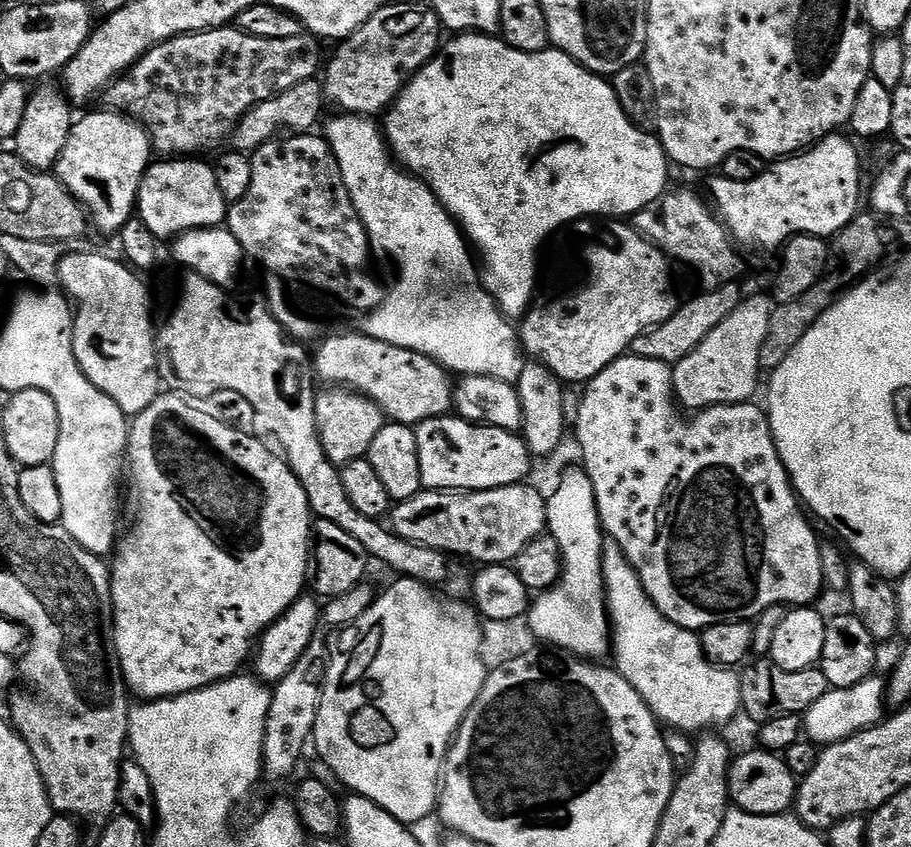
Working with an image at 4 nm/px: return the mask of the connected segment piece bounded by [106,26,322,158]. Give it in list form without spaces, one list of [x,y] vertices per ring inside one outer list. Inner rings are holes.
[[[235,26],[175,36],[150,49],[130,71],[107,88],[107,107],[137,120],[148,131],[153,149],[161,157],[192,158],[204,154],[200,152],[207,148],[218,147],[223,140],[225,143],[231,137],[233,128],[254,106],[313,79],[316,71],[322,68],[319,46],[308,34],[271,40],[254,38]]]

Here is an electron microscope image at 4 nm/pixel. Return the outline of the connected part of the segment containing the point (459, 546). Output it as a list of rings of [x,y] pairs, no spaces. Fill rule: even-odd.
[[[528,482],[511,484],[505,488],[491,488],[485,492],[441,492],[422,490],[414,498],[401,500],[391,509],[390,528],[402,539],[433,548],[449,557],[465,556],[477,560],[477,565],[508,564],[534,538],[545,535],[547,529],[547,501]]]

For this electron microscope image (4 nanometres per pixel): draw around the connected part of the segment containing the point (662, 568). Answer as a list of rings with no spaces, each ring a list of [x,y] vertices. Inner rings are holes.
[[[631,354],[621,356],[610,366],[606,366],[606,370],[602,370],[592,380],[587,381],[580,402],[574,435],[582,444],[582,467],[588,472],[594,486],[601,525],[610,539],[622,550],[630,566],[634,566],[654,606],[658,606],[658,610],[662,610],[662,614],[670,618],[670,622],[693,630],[703,630],[727,620],[752,622],[757,616],[770,610],[770,606],[779,604],[808,606],[816,602],[812,600],[818,599],[820,592],[825,591],[820,557],[821,541],[816,540],[816,532],[812,529],[813,521],[806,515],[797,497],[796,489],[792,487],[792,481],[788,479],[784,463],[780,461],[780,455],[772,437],[772,427],[768,425],[767,411],[761,405],[759,408],[756,402],[719,404],[713,408],[697,411],[689,415],[692,416],[689,420],[683,420],[680,417],[681,409],[678,407],[676,392],[672,388],[672,368],[657,360]]]

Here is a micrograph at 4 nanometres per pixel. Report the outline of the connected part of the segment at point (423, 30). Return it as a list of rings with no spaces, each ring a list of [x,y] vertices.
[[[394,2],[370,22],[363,24],[352,36],[339,45],[340,48],[332,56],[332,61],[327,61],[328,77],[323,77],[324,95],[329,105],[337,104],[339,111],[344,114],[359,114],[365,118],[376,118],[376,115],[387,113],[388,109],[395,104],[401,90],[407,86],[408,81],[421,72],[428,61],[437,55],[442,48],[442,25],[436,16],[435,10],[427,3],[424,4],[400,4]]]

